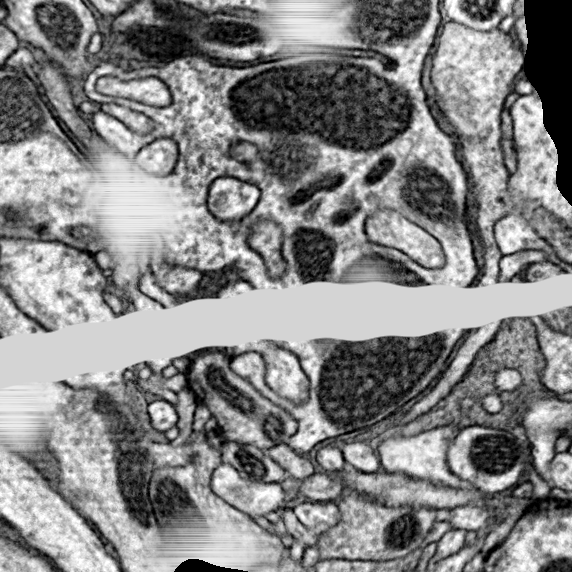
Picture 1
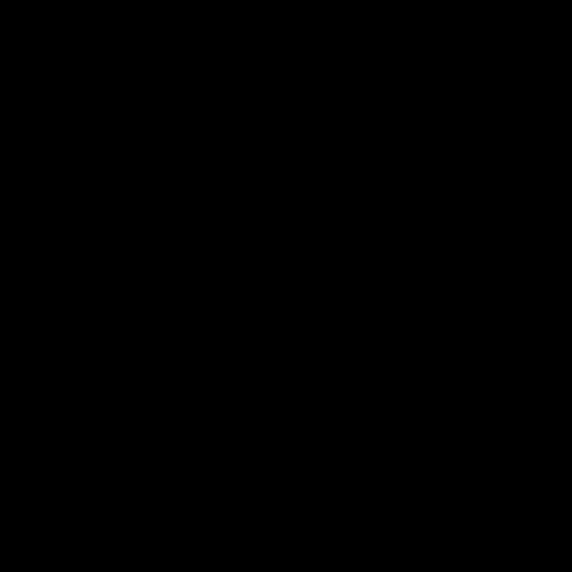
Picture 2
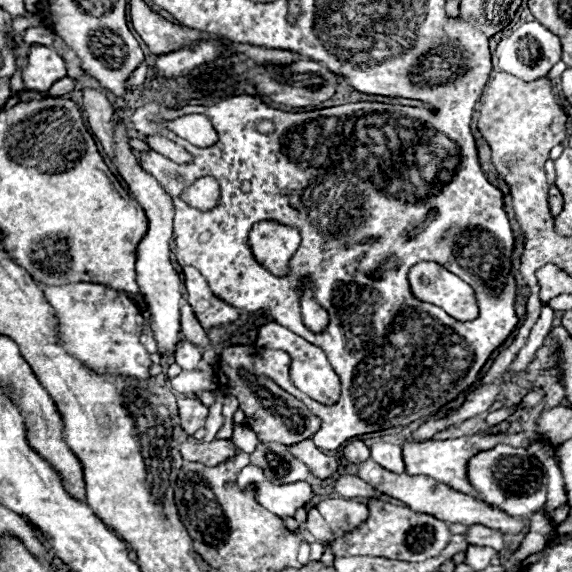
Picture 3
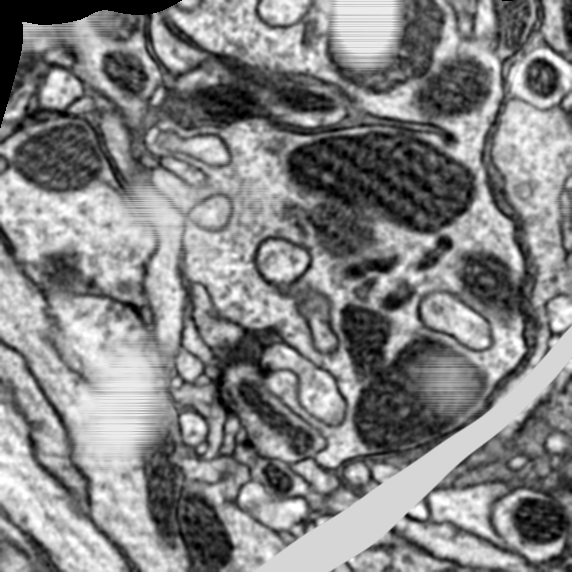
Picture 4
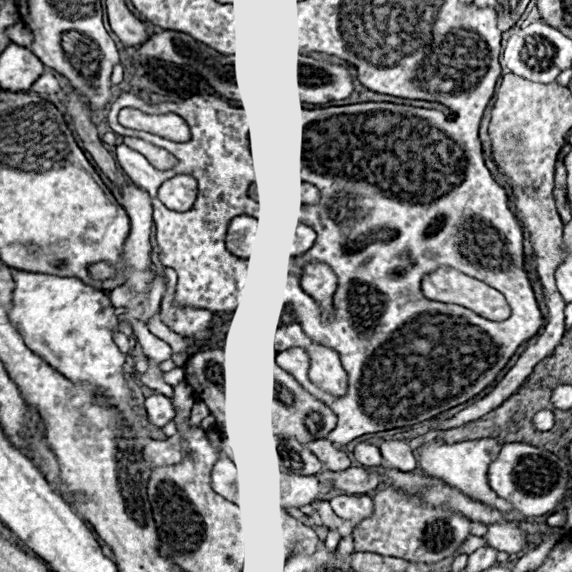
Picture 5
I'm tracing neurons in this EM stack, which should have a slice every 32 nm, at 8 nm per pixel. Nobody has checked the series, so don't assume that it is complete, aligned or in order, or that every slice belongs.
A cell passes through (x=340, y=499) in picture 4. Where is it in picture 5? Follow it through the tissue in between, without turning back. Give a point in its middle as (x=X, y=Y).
(x=353, y=481)

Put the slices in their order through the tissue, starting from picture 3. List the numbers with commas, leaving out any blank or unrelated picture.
3, 4, 1, 5

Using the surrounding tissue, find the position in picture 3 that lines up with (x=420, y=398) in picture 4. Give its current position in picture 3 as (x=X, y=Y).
(x=411, y=371)

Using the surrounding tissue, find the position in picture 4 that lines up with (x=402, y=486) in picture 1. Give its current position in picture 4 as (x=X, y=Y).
(x=449, y=538)

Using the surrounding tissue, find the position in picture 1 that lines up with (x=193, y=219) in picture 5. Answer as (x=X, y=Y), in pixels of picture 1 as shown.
(x=174, y=183)

